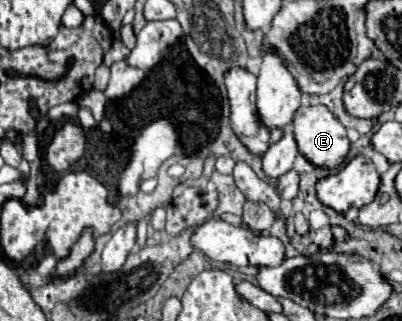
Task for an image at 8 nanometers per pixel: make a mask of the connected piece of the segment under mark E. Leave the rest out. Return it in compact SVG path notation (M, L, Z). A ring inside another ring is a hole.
M322 104L320 106L308 106L308 108L300 106L296 110L296 114L294 114L294 138L298 144L298 152L302 156L306 156L314 166L324 166L330 170L340 166L342 160L346 158L348 150L350 150L350 140L346 136L346 128Z

